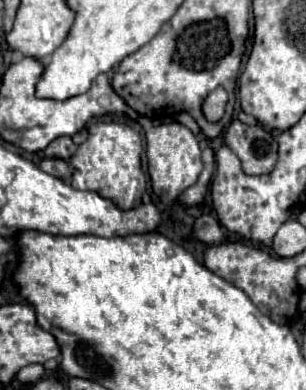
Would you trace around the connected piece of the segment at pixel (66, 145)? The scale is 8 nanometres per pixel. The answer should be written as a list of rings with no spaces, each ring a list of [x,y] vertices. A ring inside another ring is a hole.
[[[61,136],[55,138],[47,148],[45,148],[45,156],[49,158],[61,158],[61,160],[69,160],[77,150],[77,144],[69,138],[69,136]]]

